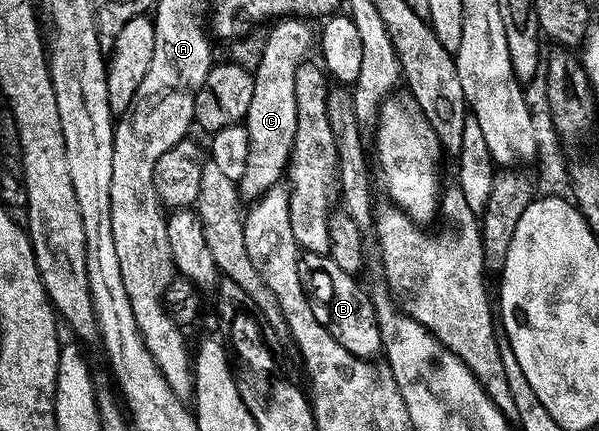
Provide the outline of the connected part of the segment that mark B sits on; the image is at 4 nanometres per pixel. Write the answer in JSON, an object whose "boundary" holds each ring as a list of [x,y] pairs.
{"boundary":[[[303,253],[298,259],[298,271],[302,291],[306,293],[308,304],[312,308],[312,316],[316,316],[322,327],[341,346],[348,348],[352,356],[373,359],[373,354],[382,350],[382,337],[376,320],[374,302],[365,289],[362,291],[358,287],[359,279],[344,272],[344,268],[340,268],[329,254]]]}

